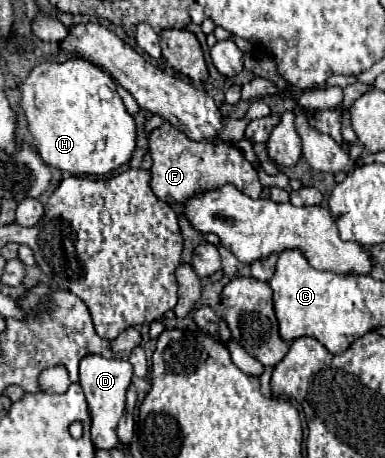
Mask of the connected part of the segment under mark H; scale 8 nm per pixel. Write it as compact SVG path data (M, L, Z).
M69 58L65 62L41 62L31 70L19 88L21 110L29 122L29 132L33 134L35 148L45 164L73 176L105 176L131 158L137 132L135 120L125 110L125 104L119 98L111 76L99 66L83 58Z

